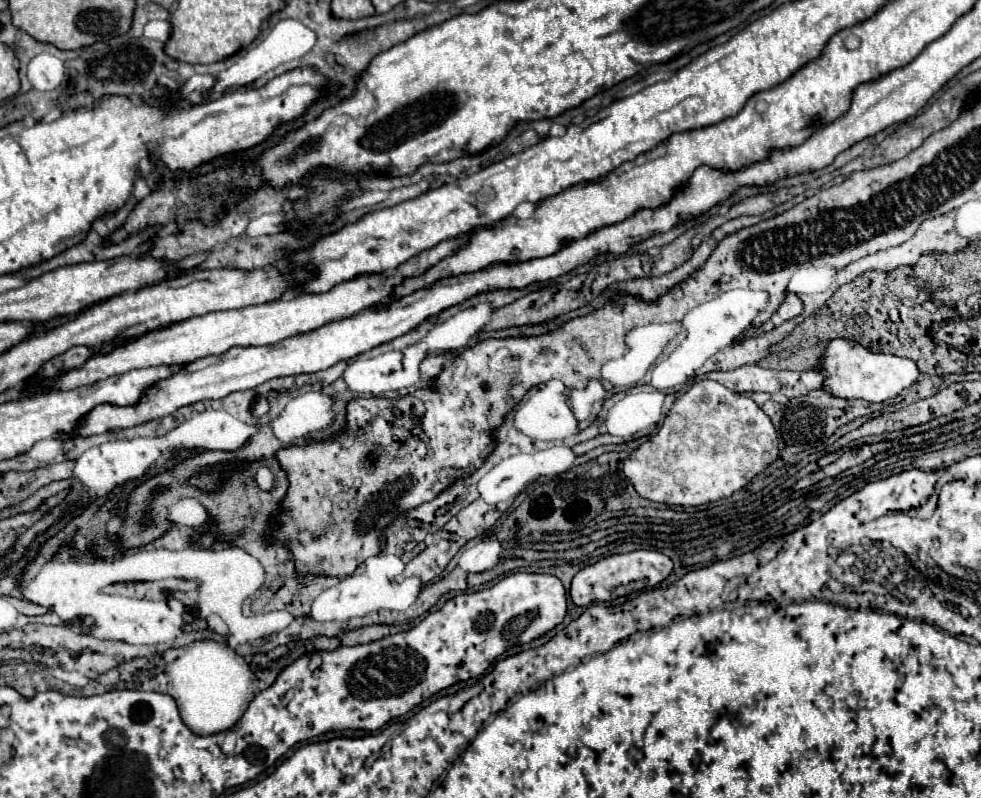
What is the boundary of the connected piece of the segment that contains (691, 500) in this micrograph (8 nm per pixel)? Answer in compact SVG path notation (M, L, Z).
M700 380L688 392L674 400L662 428L650 440L642 442L624 462L624 474L634 484L642 498L680 504L700 506L720 498L732 496L744 488L756 474L770 466L778 458L778 438L770 418L756 406L756 402L744 394L732 392L714 380Z

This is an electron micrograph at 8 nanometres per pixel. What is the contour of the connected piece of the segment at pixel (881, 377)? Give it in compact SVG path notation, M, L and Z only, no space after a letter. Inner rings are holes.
M834 338L826 344L826 352L820 358L820 372L824 374L824 390L836 398L862 398L868 402L886 402L900 390L918 380L918 368L912 360L894 354L872 352L852 338Z

